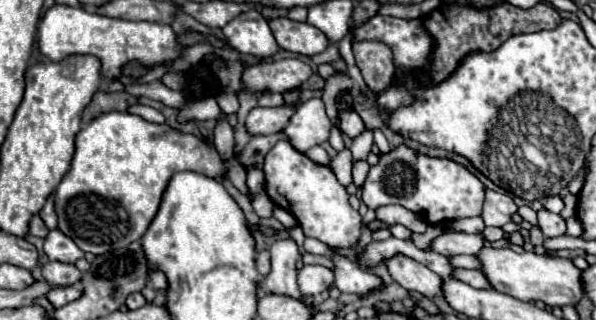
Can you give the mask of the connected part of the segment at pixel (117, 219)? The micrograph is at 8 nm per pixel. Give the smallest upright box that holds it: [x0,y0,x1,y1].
[54,111,226,255]

